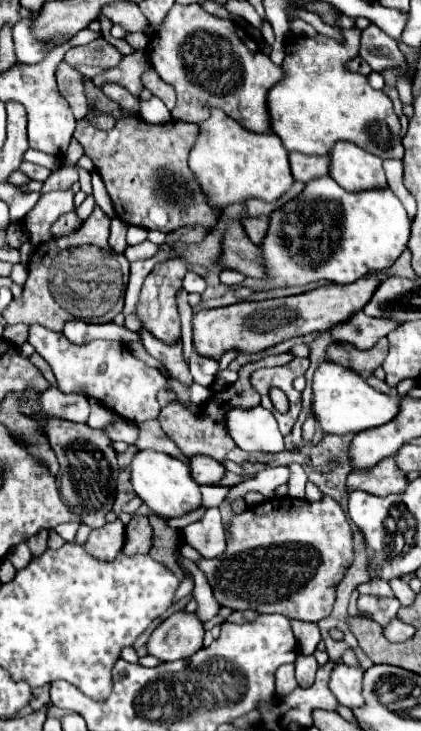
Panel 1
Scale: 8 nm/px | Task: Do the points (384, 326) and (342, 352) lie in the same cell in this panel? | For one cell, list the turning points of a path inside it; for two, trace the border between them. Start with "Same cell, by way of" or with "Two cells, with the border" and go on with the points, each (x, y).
Two cells, with the border (337, 341), (349, 342), (359, 349), (367, 350), (373, 348), (373, 345), (381, 337), (386, 337)

